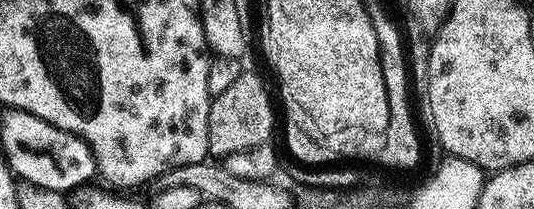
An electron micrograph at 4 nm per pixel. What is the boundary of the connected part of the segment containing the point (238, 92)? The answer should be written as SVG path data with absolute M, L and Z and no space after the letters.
M244 69L225 89L225 93L214 96L209 109L207 126L207 153L211 157L222 157L229 153L241 153L241 149L253 149L262 143L271 143L271 130L275 127L275 111L271 108L271 95L257 72Z

